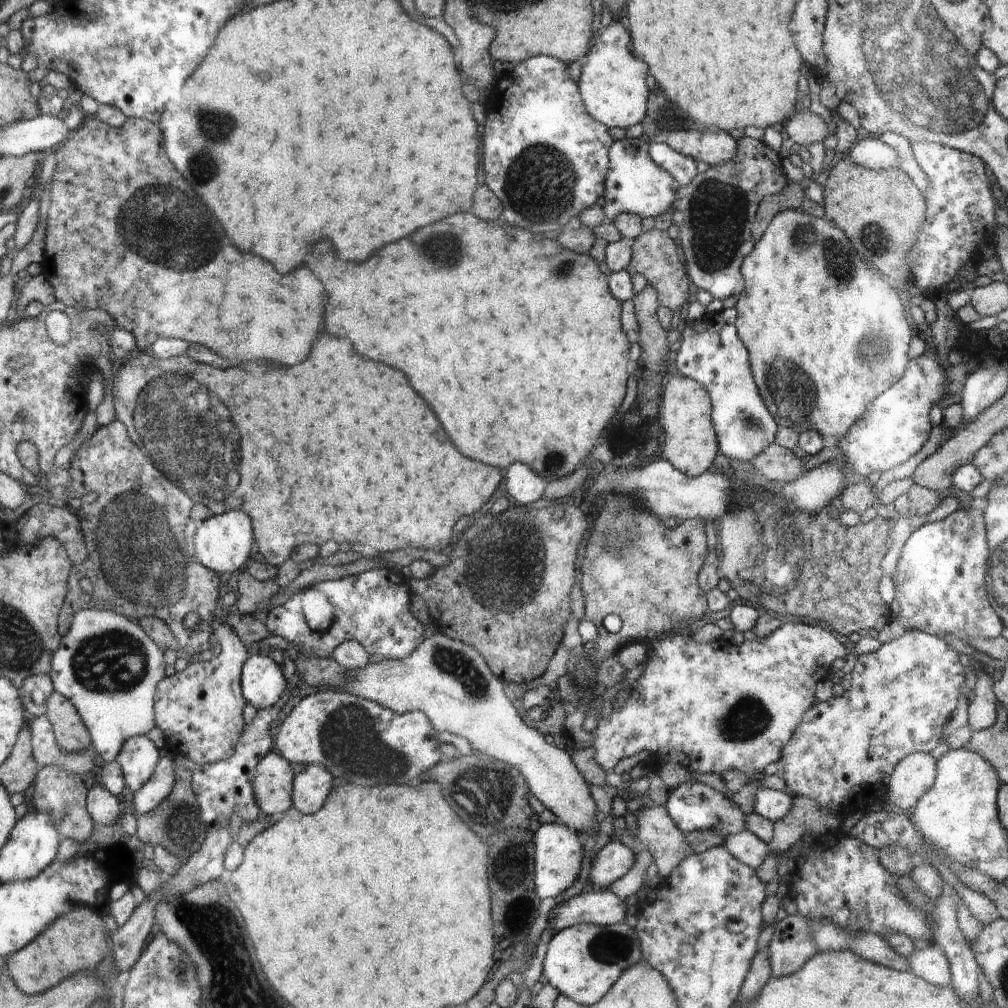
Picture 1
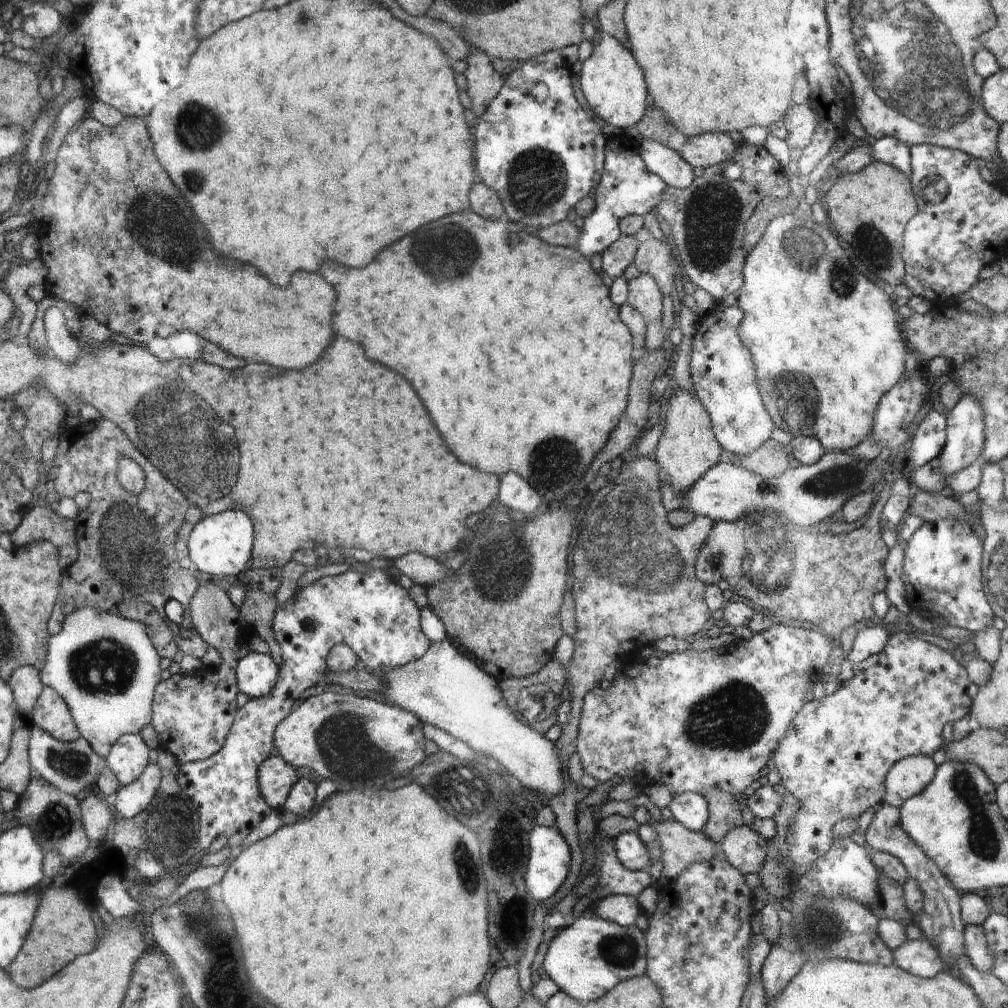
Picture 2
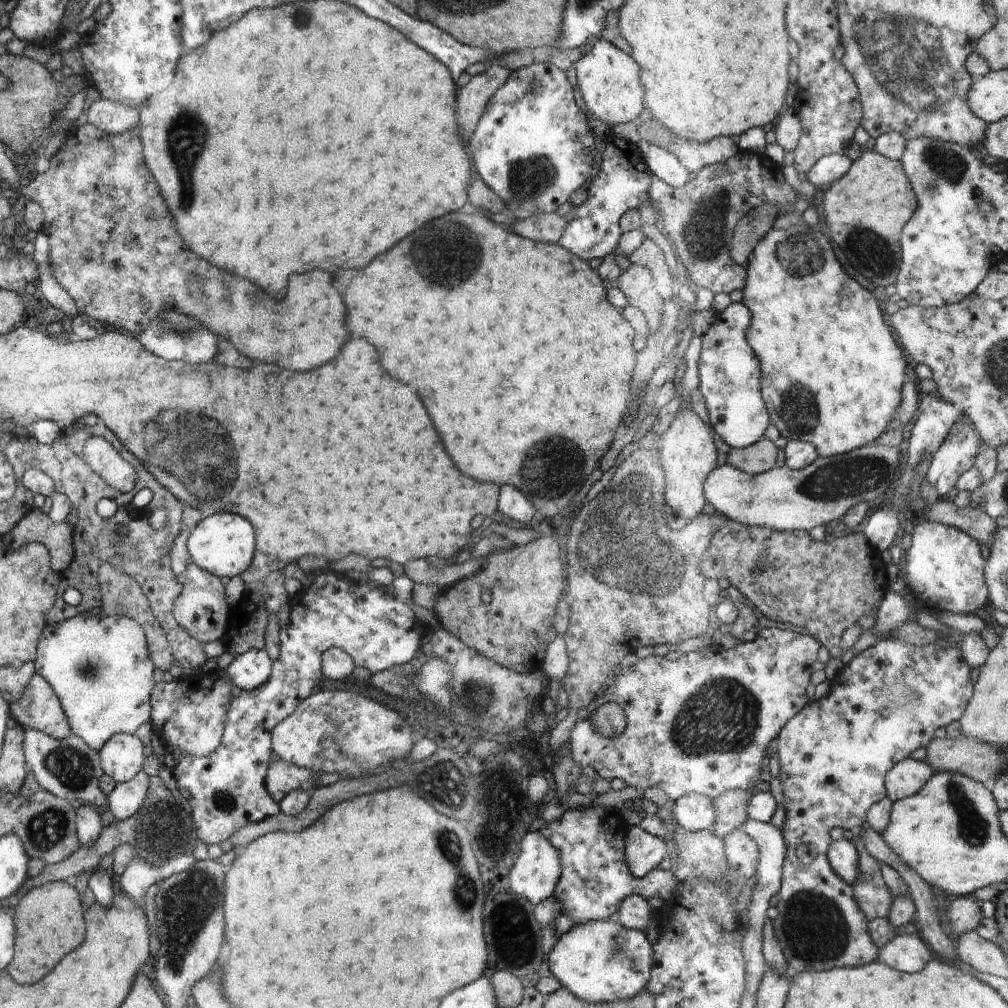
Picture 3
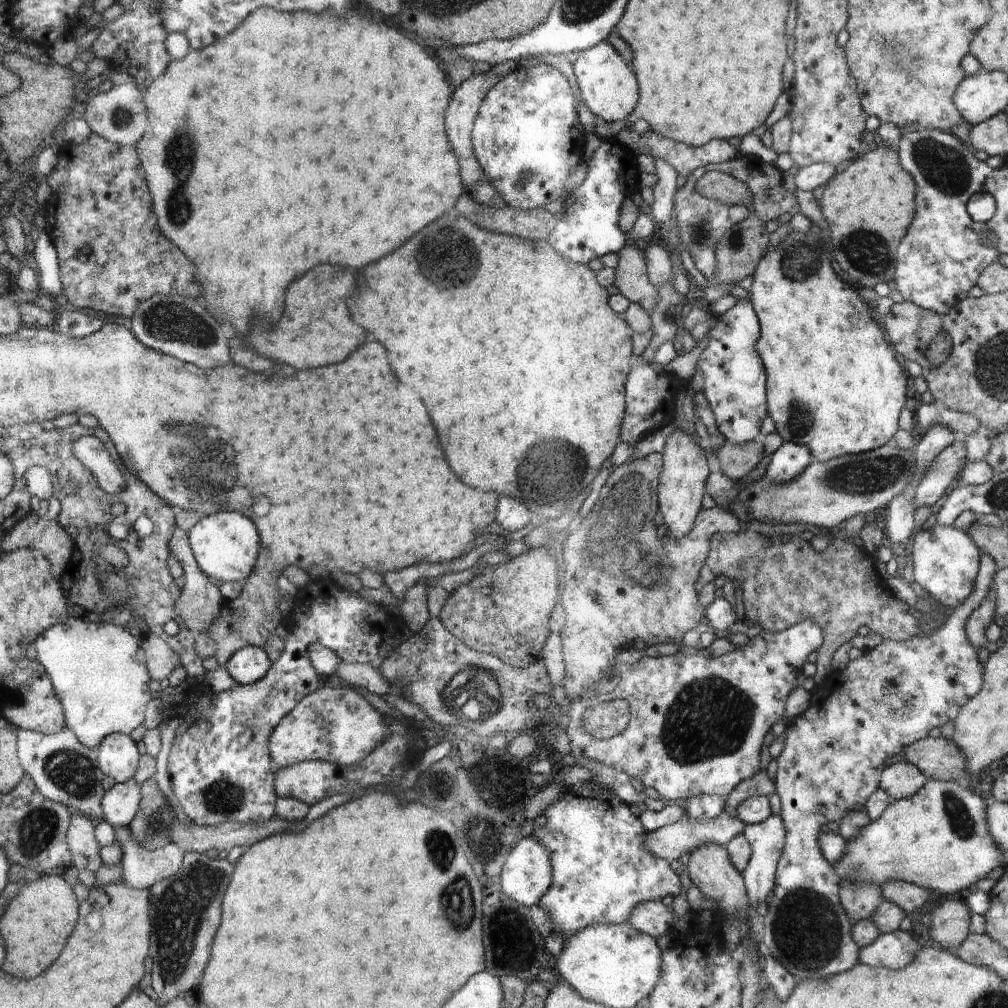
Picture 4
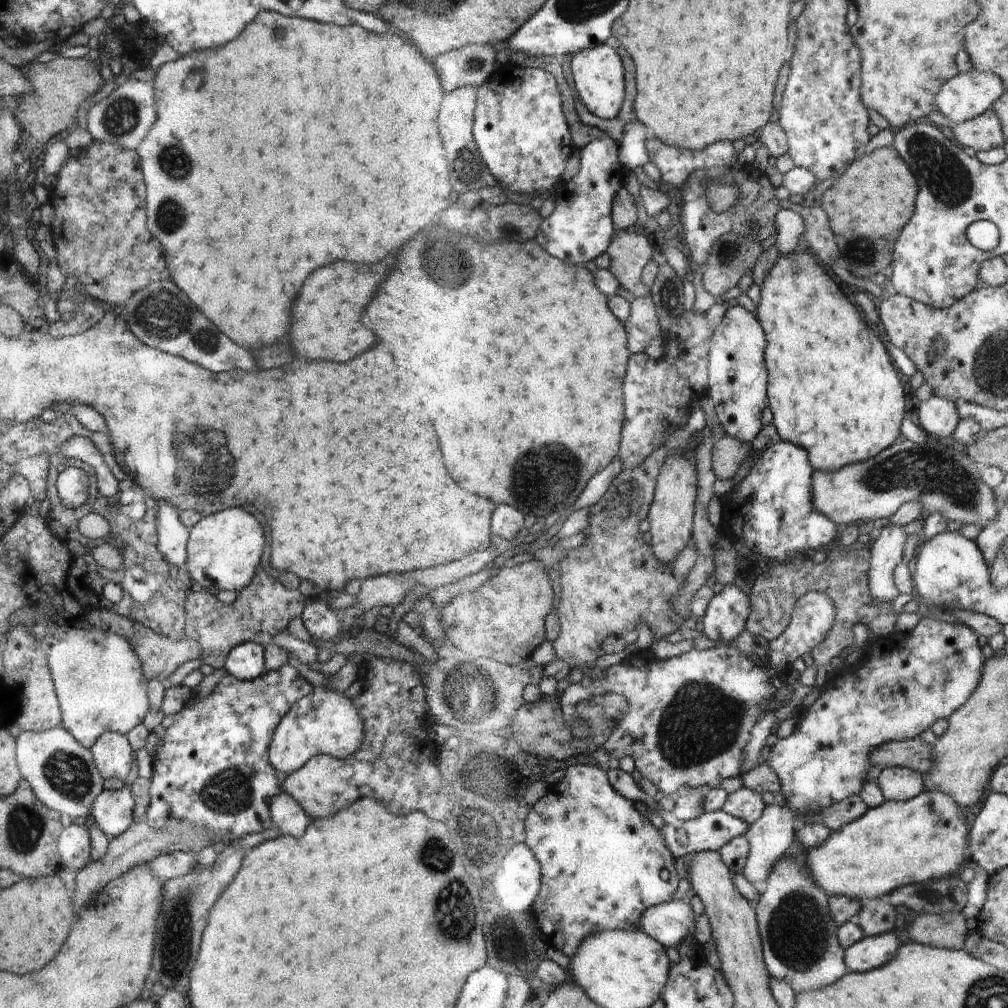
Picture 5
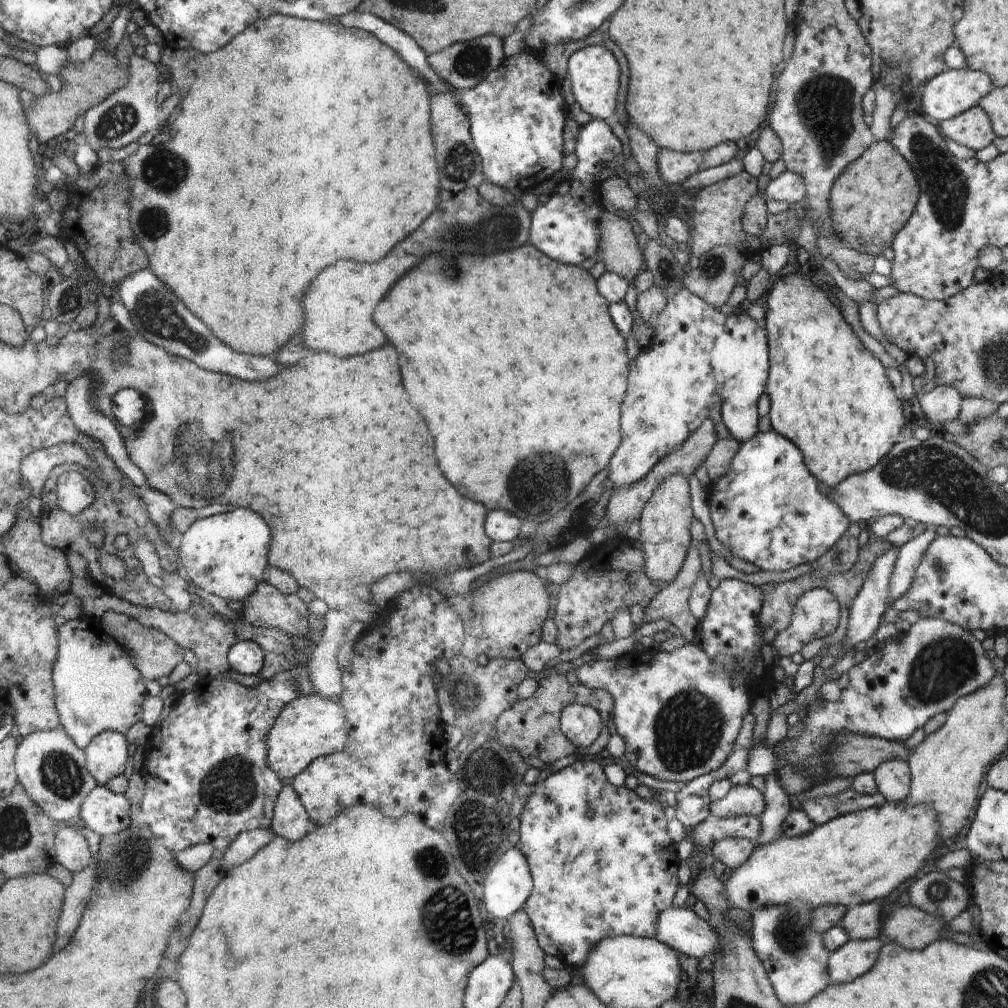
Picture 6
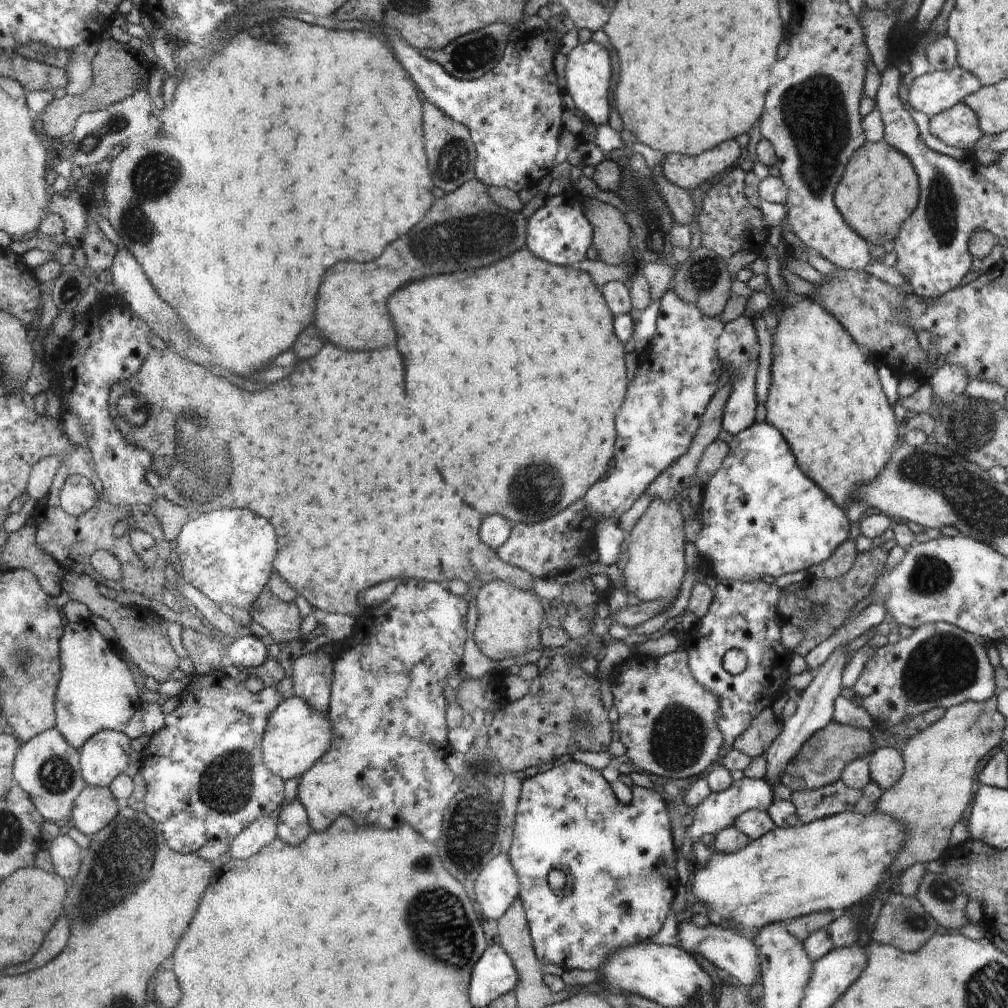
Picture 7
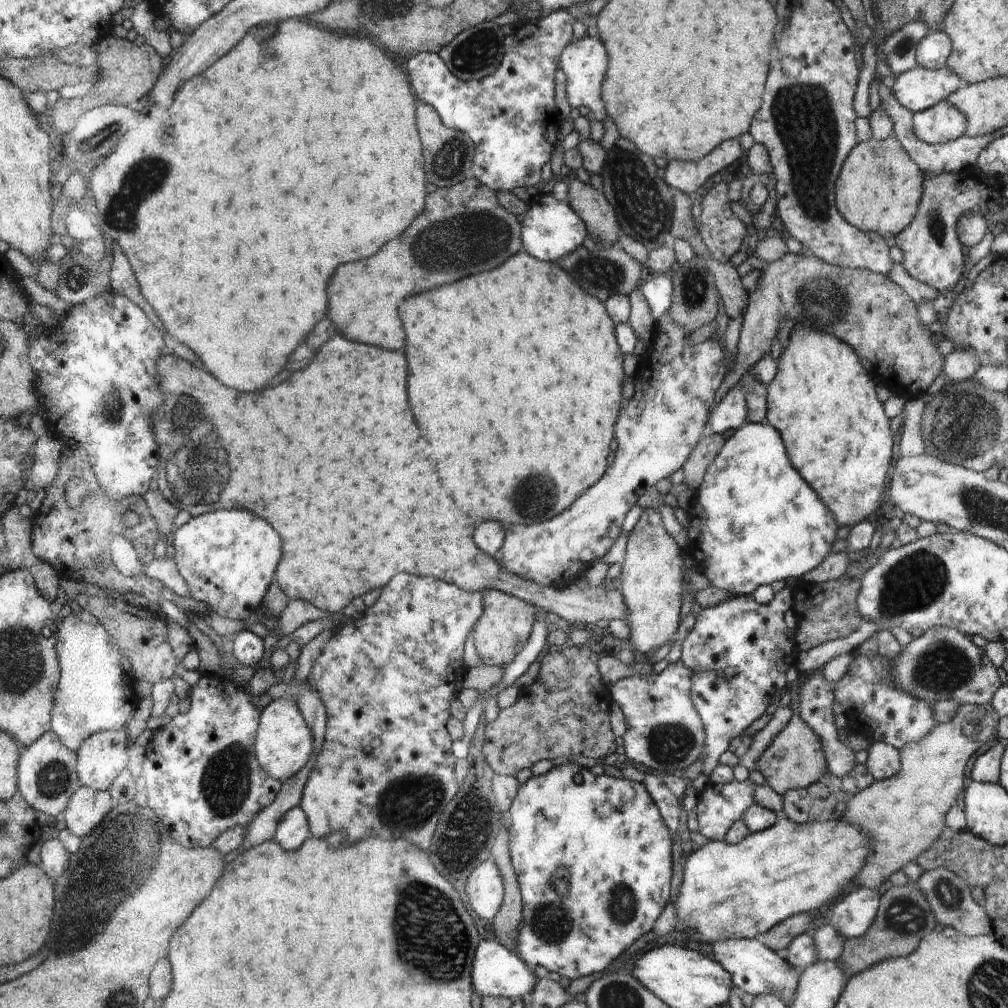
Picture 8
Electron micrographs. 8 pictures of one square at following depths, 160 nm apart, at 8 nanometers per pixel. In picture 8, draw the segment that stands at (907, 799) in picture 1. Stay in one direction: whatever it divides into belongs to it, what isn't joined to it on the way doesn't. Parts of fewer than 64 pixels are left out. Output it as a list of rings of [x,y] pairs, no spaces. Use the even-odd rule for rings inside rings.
[[[871,742],[869,756],[865,763],[876,781],[894,776],[901,767],[899,749],[885,742]]]

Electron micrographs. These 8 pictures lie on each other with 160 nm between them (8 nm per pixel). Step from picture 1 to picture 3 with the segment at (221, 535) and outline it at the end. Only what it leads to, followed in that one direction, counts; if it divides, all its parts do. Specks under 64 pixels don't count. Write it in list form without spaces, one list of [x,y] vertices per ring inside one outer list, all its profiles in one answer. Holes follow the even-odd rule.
[[[216,513],[205,516],[191,530],[187,540],[187,551],[190,558],[202,570],[215,574],[219,579],[238,576],[248,570],[254,562],[255,551],[258,550],[255,528],[242,515],[236,513]]]

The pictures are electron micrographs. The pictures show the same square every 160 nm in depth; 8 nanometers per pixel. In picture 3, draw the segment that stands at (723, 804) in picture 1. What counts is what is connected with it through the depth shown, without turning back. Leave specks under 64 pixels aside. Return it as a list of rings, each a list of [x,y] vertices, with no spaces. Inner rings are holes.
[[[688,793],[675,800],[673,818],[689,831],[709,831],[715,826],[714,800],[698,793]]]

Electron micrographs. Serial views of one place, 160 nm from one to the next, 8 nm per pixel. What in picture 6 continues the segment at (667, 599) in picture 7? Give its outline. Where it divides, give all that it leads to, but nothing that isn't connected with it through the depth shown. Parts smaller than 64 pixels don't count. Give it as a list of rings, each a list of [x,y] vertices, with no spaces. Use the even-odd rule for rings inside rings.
[[[682,473],[668,476],[659,484],[650,502],[644,507],[640,519],[641,533],[638,542],[647,556],[647,575],[660,584],[670,584],[683,568],[687,560],[686,552],[690,546],[690,524],[692,524],[692,508],[690,508],[690,490],[688,480]]]

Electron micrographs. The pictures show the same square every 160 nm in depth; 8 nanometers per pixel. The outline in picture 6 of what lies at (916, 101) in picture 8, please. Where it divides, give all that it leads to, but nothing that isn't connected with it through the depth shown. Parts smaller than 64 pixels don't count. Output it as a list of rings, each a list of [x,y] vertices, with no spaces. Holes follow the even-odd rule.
[[[968,67],[960,70],[948,69],[925,84],[920,112],[935,124],[939,124],[978,105],[980,99],[993,88],[992,81],[985,72],[973,71]]]

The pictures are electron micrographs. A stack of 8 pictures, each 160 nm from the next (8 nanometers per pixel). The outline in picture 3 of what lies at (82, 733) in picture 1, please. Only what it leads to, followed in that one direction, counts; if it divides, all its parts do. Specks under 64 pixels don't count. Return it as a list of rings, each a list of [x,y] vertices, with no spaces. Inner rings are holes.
[[[32,675],[24,694],[11,704],[11,709],[14,720],[26,728],[39,730],[56,739],[63,739],[72,734],[62,701],[52,690],[51,684],[40,675]]]

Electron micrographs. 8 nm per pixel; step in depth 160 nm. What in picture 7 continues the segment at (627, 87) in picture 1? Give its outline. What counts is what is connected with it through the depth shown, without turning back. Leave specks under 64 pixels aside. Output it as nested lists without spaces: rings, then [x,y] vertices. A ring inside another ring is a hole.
[[[595,41],[578,43],[569,53],[565,64],[567,75],[567,91],[575,107],[584,113],[592,124],[606,125],[610,114],[610,78],[612,66],[610,56],[604,46],[598,46]]]

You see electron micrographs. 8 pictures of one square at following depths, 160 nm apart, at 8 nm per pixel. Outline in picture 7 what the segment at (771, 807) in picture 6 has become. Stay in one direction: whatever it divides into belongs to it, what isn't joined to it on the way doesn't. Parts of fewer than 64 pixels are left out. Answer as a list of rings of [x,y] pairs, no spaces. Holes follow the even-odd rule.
[[[842,643],[837,646],[830,656],[819,666],[814,674],[815,677],[810,685],[803,690],[801,700],[797,702],[796,712],[790,718],[784,718],[785,725],[783,731],[776,737],[776,740],[770,745],[764,756],[767,762],[767,773],[764,780],[771,786],[781,784],[780,777],[783,775],[788,763],[797,755],[802,745],[819,730],[822,730],[830,721],[833,720],[835,711],[835,700],[840,695],[842,688],[842,672],[848,664],[850,652],[846,647],[848,644]]]

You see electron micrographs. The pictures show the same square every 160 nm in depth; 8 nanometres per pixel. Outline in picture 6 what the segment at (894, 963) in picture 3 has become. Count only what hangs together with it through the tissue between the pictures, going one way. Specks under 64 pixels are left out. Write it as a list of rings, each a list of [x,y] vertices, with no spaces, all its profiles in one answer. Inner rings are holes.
[[[878,938],[850,939],[837,951],[831,952],[827,968],[831,984],[854,980],[871,969],[882,947]]]

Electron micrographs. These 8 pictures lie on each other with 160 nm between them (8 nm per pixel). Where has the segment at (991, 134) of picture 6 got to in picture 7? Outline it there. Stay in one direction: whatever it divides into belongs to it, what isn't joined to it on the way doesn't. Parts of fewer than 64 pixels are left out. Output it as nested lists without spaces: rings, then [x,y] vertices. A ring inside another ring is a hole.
[[[964,103],[955,104],[950,110],[929,117],[930,132],[942,142],[970,152],[983,135],[978,115]]]

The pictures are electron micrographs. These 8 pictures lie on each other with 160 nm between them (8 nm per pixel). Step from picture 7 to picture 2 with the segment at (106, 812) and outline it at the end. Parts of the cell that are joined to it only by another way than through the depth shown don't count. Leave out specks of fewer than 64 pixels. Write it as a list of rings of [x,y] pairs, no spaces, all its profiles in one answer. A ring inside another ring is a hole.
[[[152,763],[134,783],[120,786],[116,792],[115,810],[129,819],[148,808],[160,786],[160,768]]]

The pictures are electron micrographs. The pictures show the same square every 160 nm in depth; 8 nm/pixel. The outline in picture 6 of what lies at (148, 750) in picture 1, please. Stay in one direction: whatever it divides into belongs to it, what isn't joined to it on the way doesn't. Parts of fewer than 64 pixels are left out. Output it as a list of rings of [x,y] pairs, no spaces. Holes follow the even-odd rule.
[[[104,731],[100,740],[91,741],[92,748],[84,749],[88,770],[92,772],[98,785],[104,786],[115,776],[123,774],[128,760],[128,740],[122,733]]]

